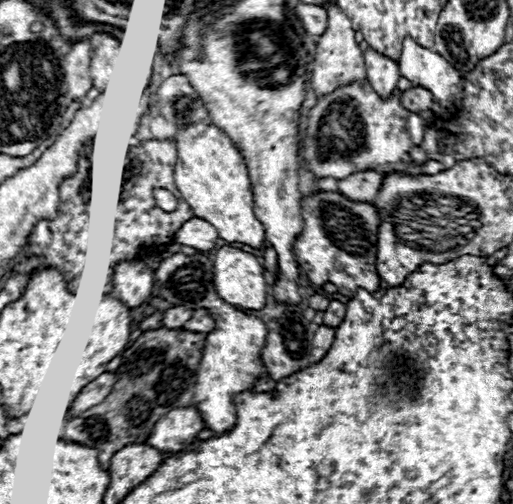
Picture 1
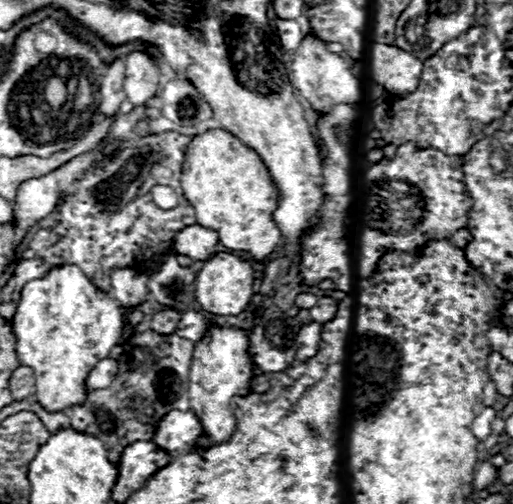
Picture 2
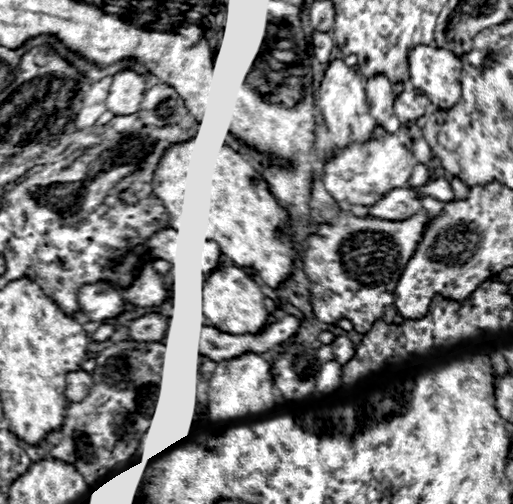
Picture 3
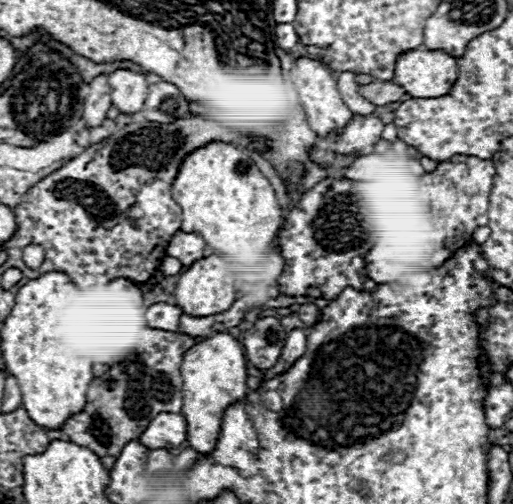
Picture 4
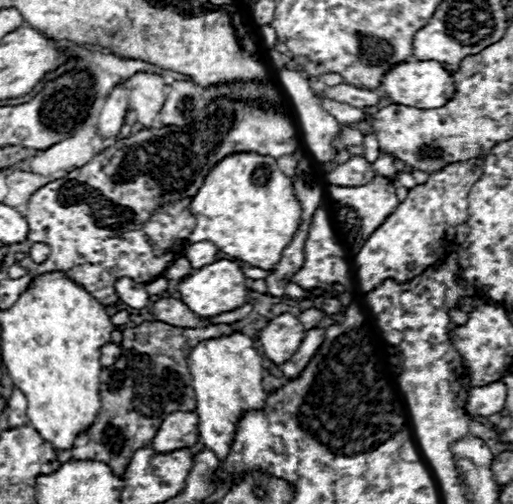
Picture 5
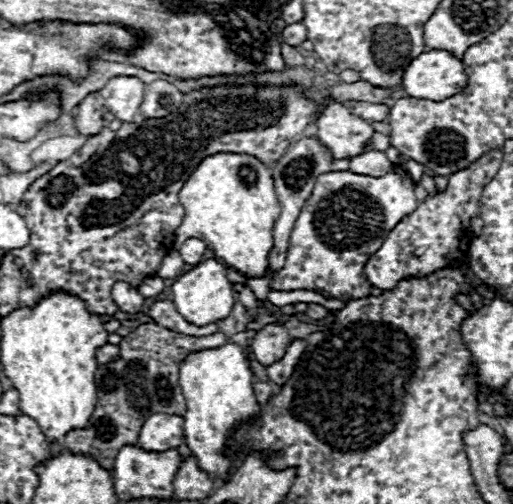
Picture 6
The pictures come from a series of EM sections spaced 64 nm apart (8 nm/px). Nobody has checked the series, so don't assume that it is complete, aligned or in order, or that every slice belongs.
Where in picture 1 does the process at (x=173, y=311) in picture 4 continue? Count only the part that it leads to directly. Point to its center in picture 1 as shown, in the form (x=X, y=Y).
(x=176, y=318)

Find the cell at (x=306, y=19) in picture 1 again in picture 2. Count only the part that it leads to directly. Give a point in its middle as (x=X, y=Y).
(x=290, y=33)

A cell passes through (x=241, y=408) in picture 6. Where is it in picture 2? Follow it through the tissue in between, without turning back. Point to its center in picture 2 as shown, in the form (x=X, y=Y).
(x=221, y=369)

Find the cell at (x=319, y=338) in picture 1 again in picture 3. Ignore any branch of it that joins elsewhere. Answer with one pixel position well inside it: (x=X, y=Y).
(x=329, y=380)

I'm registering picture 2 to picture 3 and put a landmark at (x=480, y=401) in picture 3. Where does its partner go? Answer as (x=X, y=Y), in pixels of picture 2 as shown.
(x=457, y=418)

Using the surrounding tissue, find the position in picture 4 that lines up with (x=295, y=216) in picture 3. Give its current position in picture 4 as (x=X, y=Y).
(x=278, y=192)

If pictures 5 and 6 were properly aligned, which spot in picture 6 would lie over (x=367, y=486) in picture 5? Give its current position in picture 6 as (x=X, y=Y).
(x=358, y=485)

